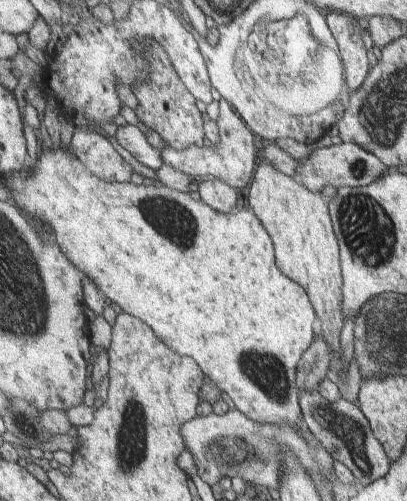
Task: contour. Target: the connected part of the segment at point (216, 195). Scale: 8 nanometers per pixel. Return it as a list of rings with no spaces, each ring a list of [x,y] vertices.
[[[199,180],[199,192],[202,199],[219,212],[234,213],[241,206],[239,191],[223,180]]]

